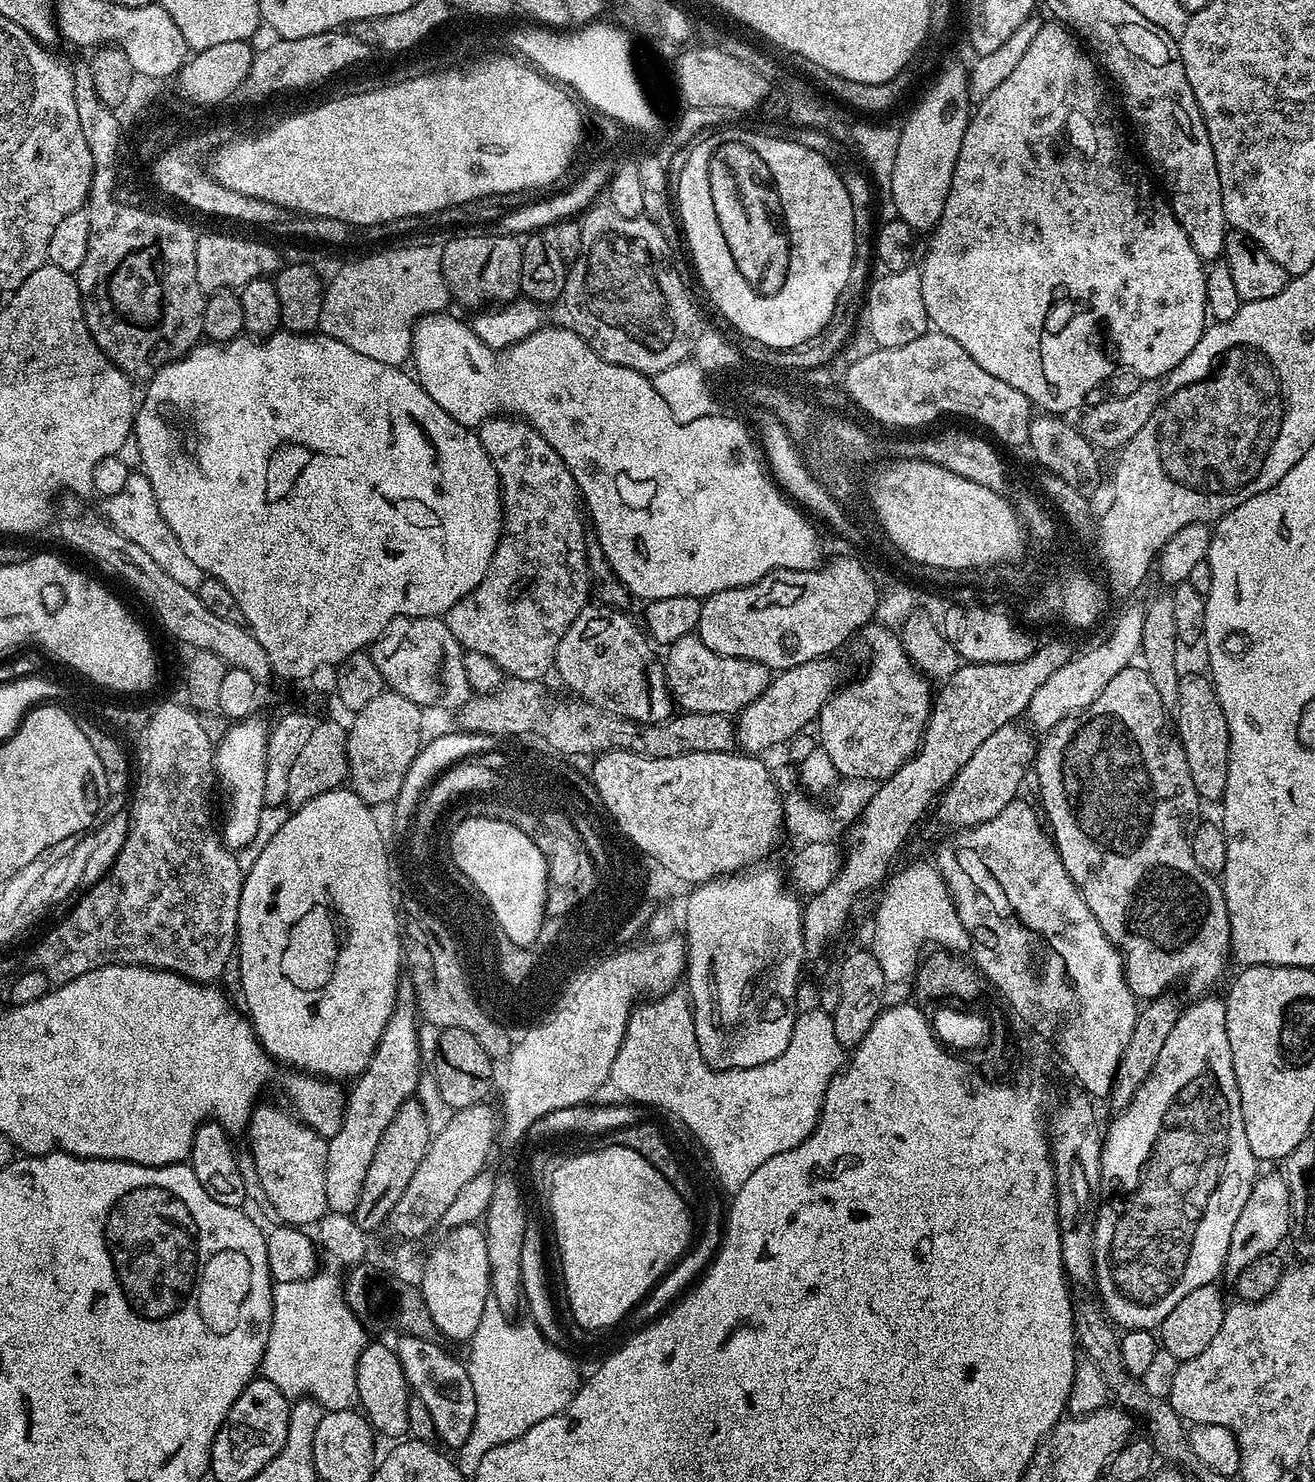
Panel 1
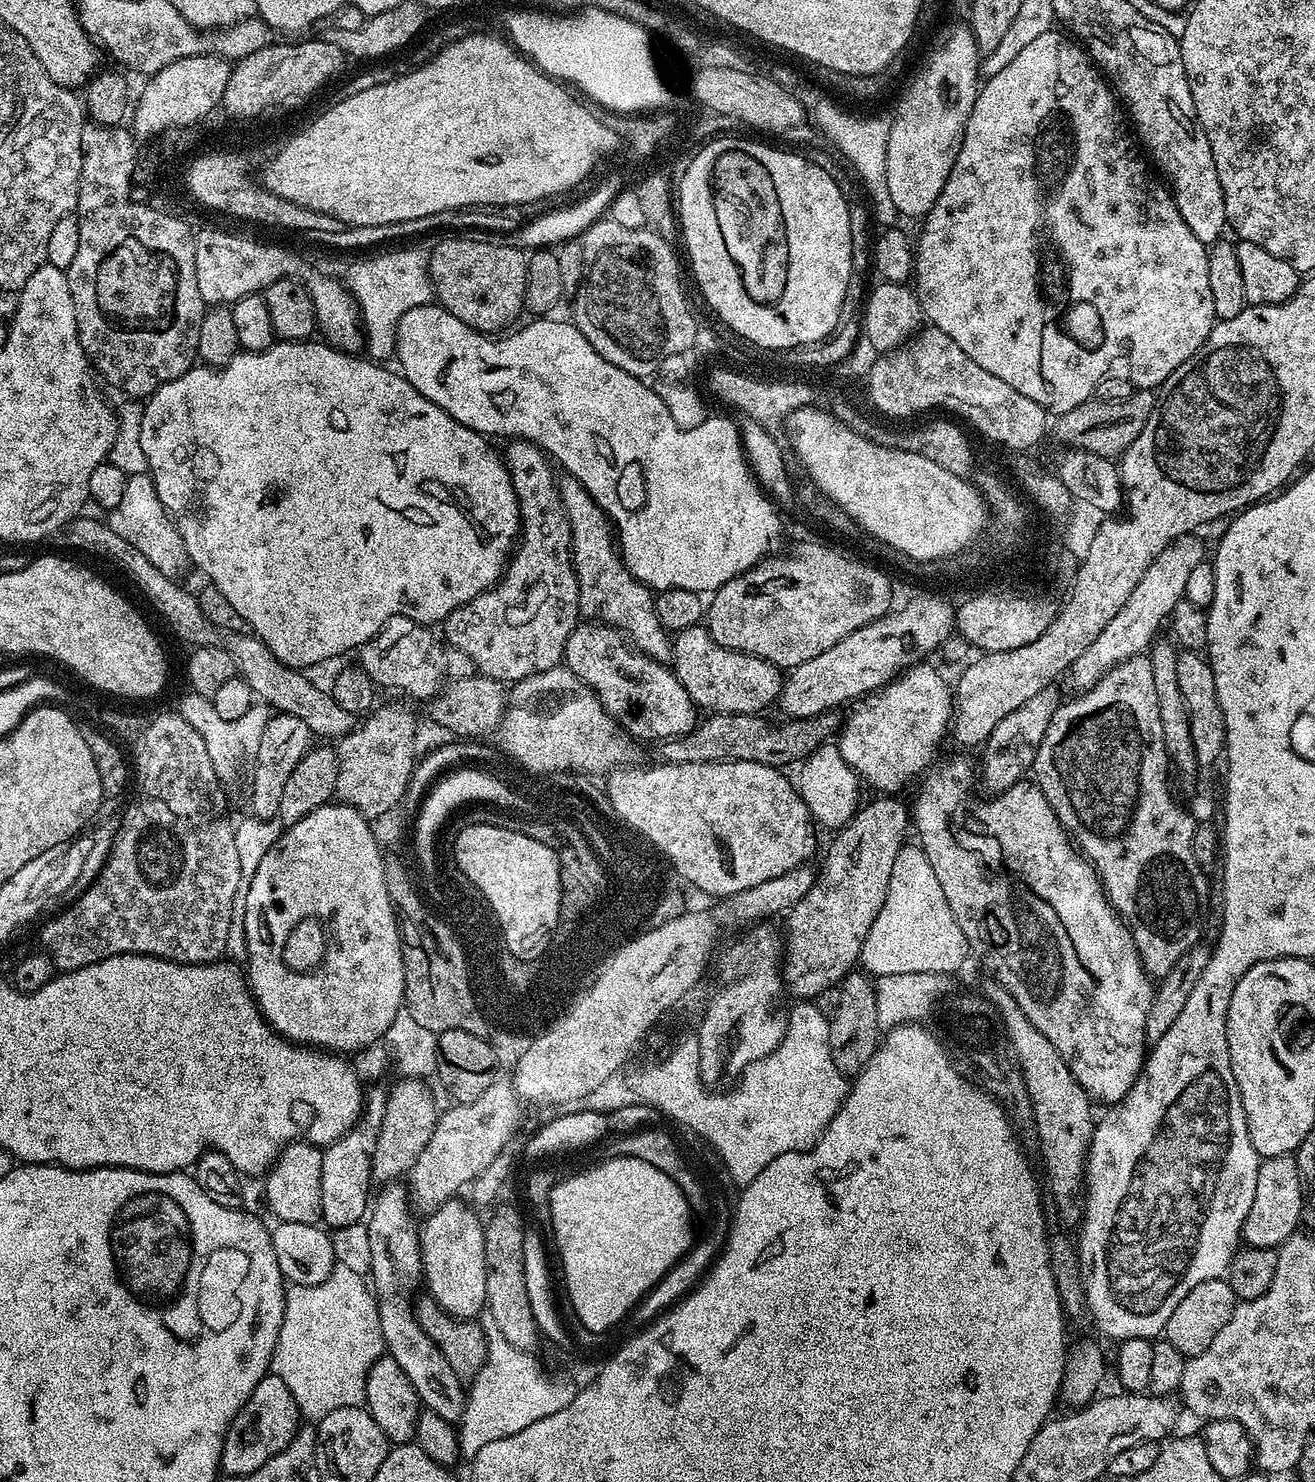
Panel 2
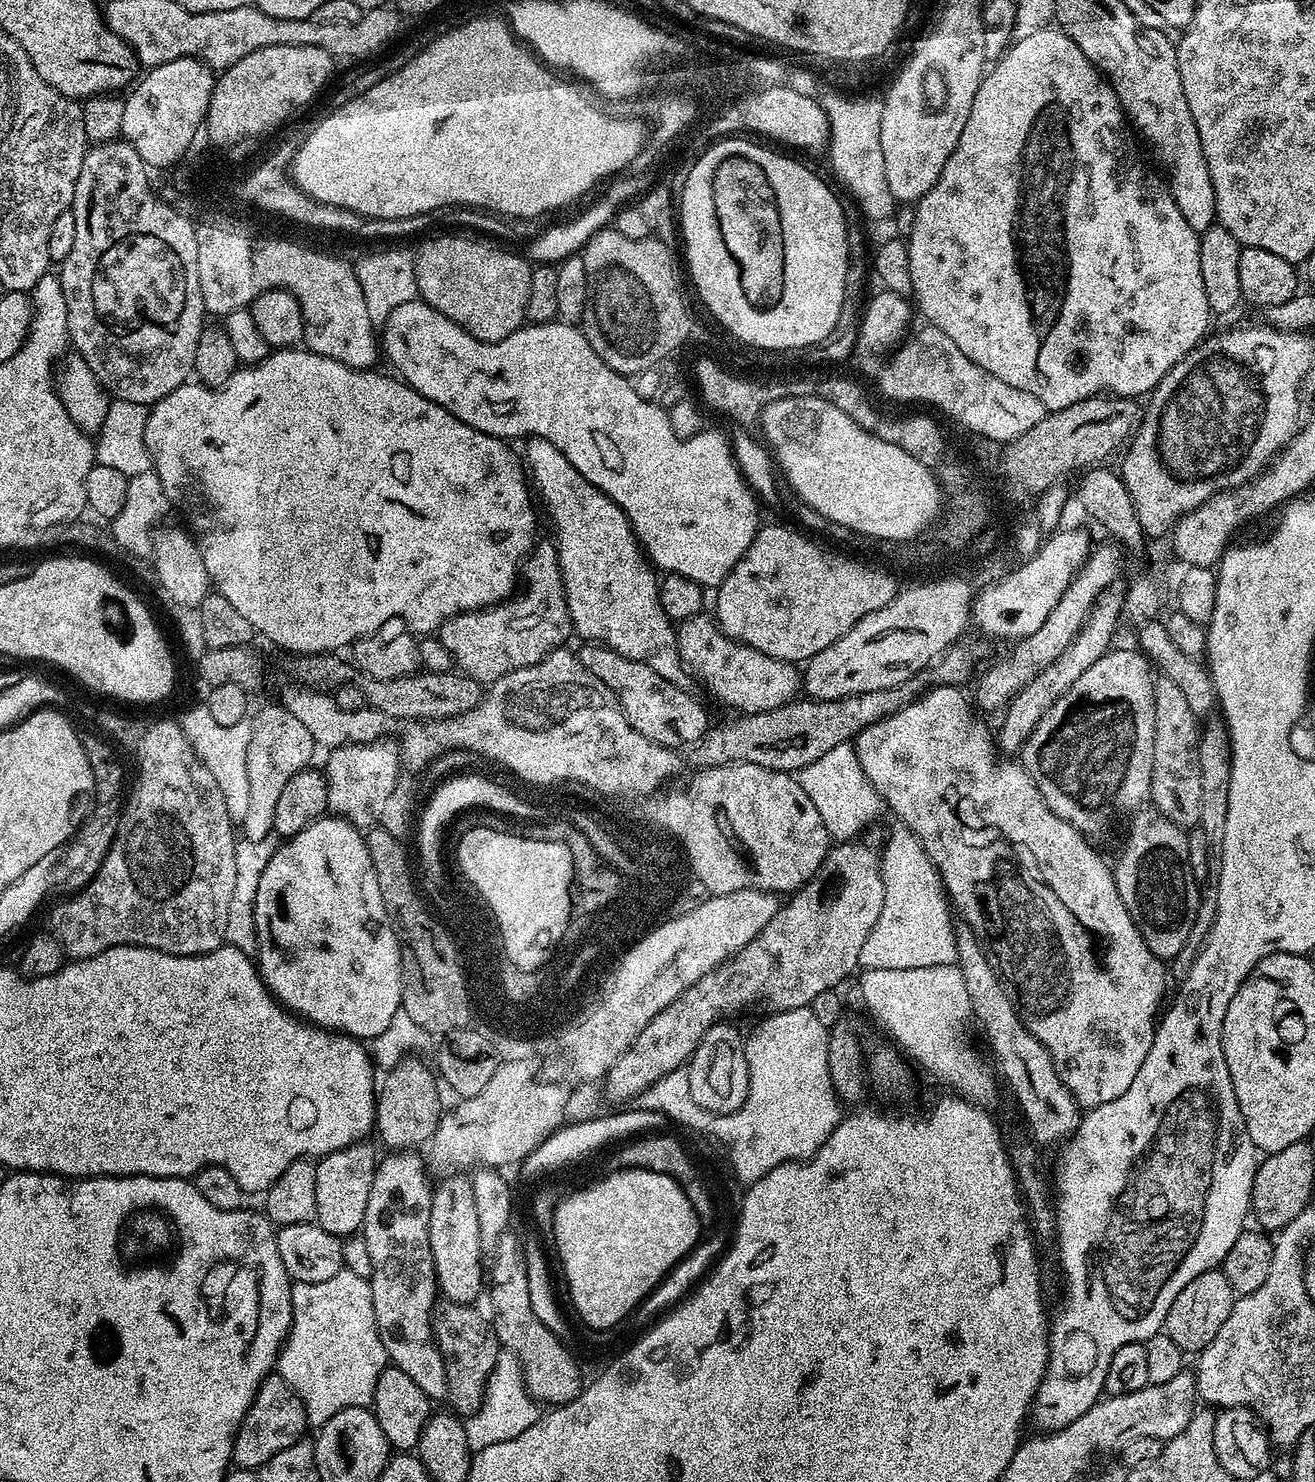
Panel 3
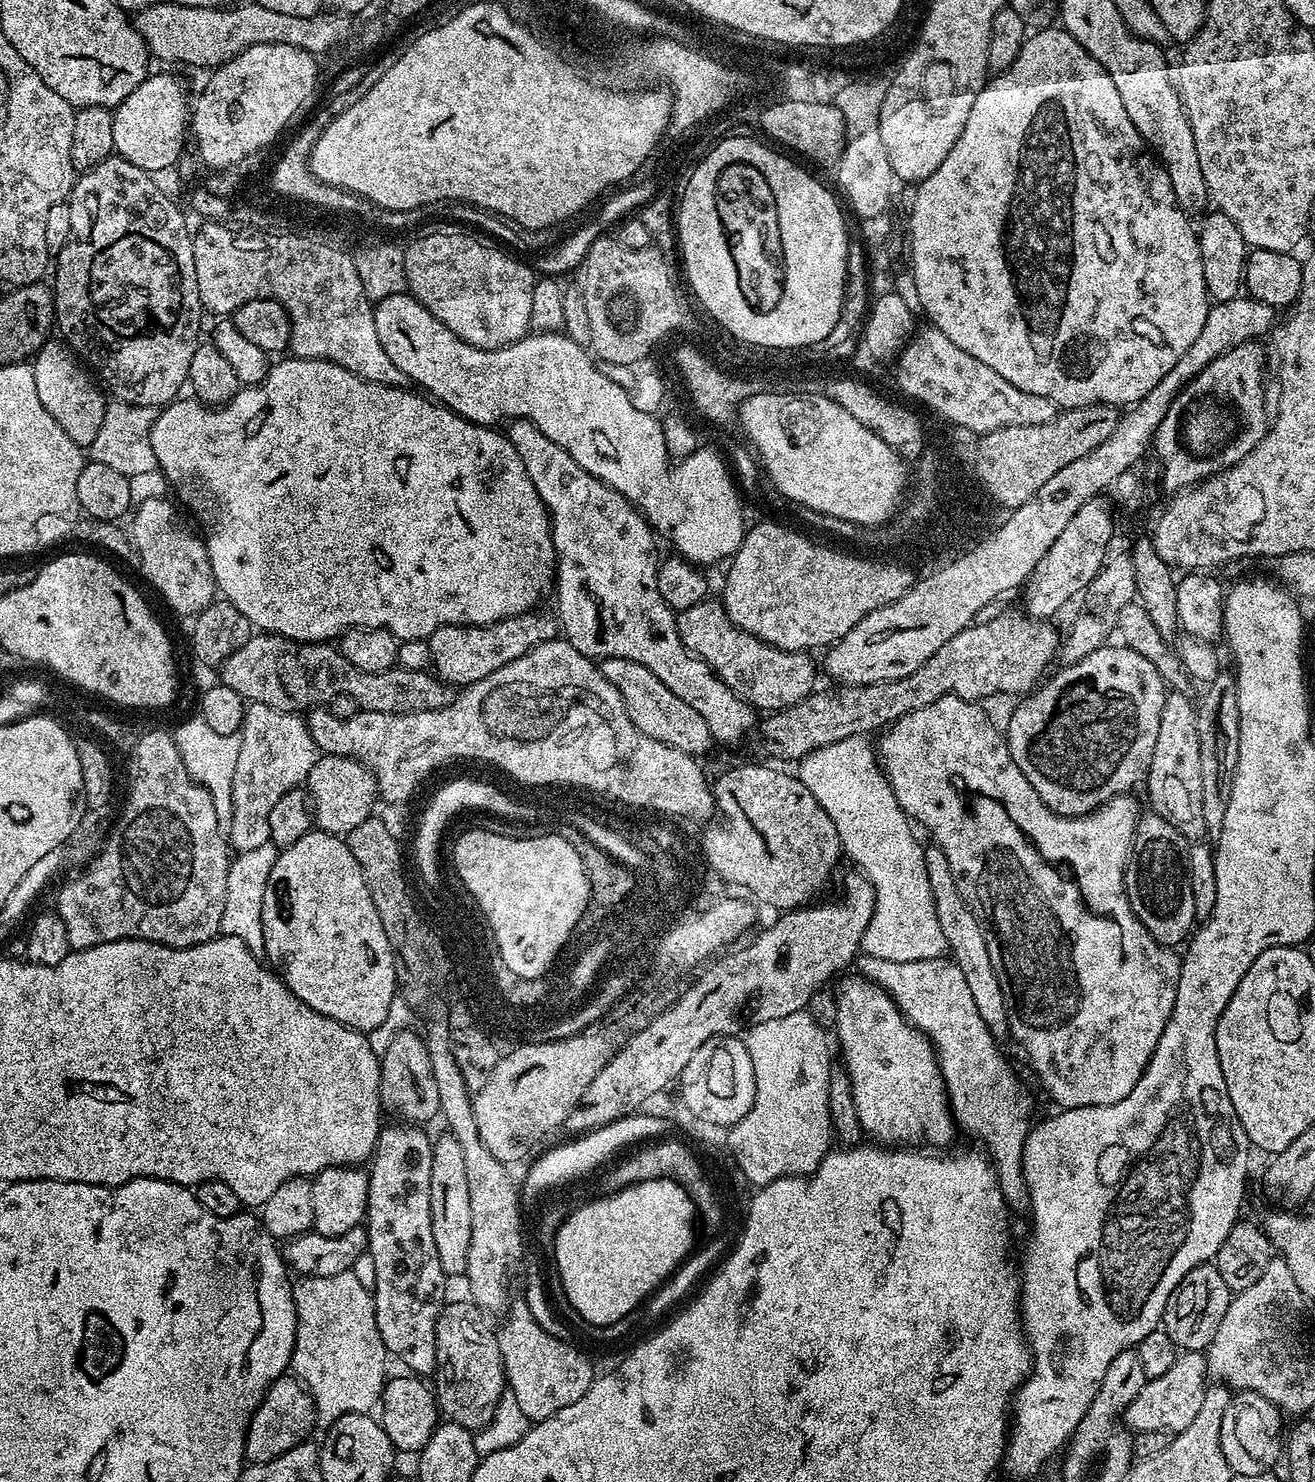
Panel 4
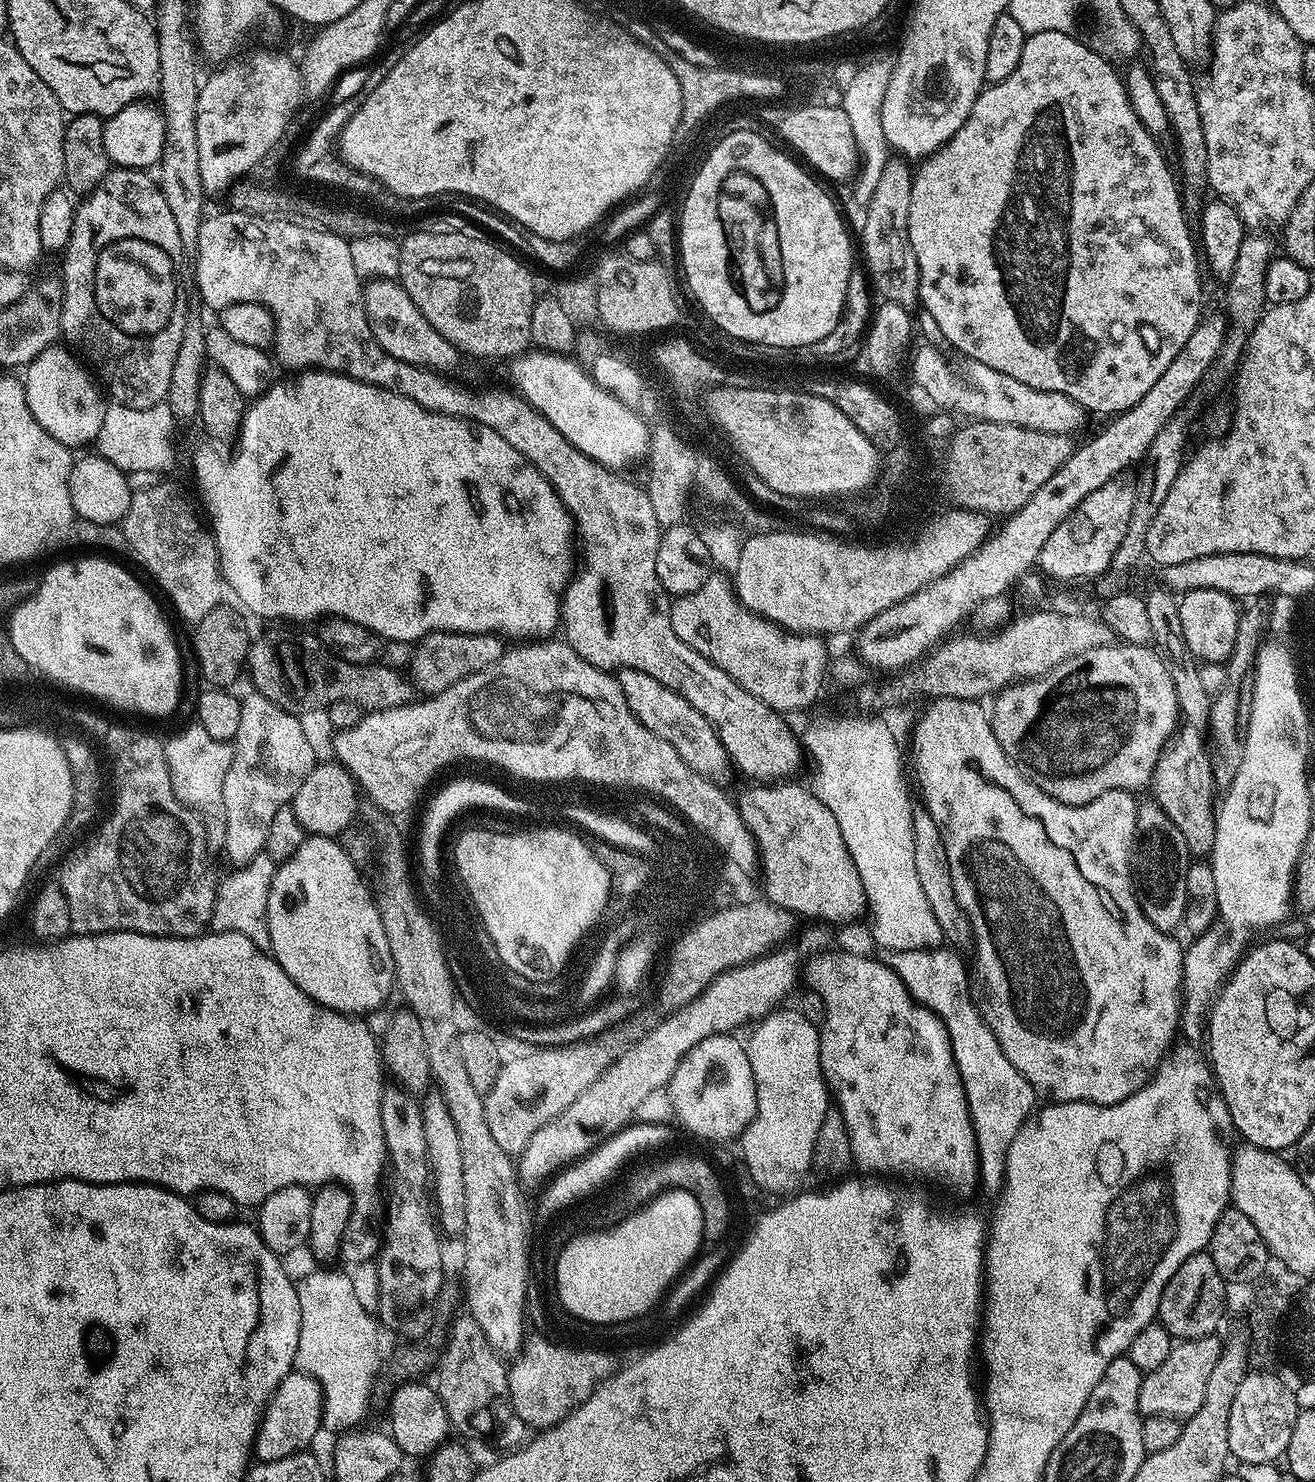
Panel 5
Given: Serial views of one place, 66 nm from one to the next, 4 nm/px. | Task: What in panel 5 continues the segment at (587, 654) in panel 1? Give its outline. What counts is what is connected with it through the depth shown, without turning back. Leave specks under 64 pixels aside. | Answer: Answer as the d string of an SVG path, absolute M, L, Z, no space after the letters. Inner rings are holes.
M622 668L615 673L615 678L638 722L642 722L642 726L646 726L646 730L650 730L658 738L670 742L670 746L678 750L684 762L694 766L701 774L708 772L713 778L719 777L724 767L729 767L728 755L714 726L702 714L698 714L698 710L694 710L694 706L690 706L686 698L674 694L674 690L664 688L658 678L642 674L642 670Z

